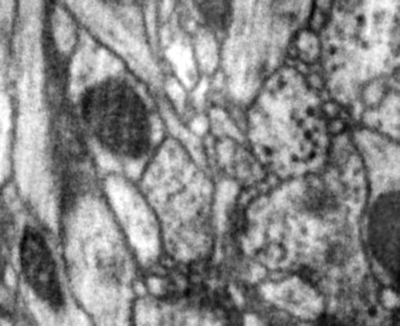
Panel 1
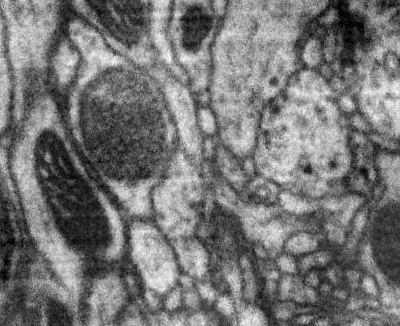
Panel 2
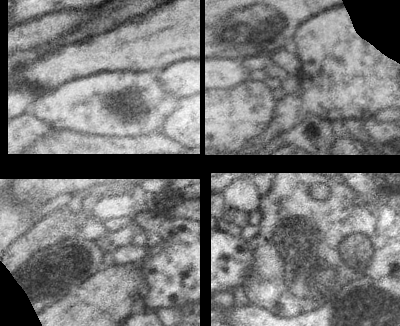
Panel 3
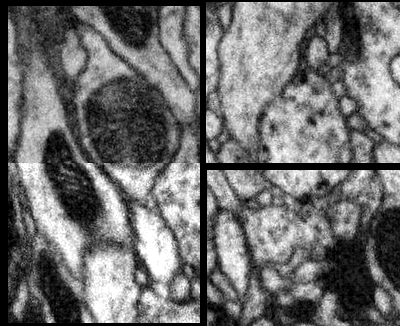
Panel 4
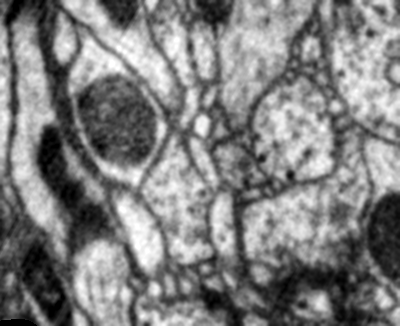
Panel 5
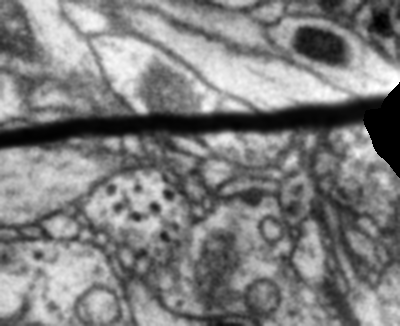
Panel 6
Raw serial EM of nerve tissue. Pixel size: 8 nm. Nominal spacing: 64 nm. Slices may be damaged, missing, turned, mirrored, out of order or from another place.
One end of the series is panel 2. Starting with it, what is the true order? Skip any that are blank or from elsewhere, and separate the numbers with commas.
2, 4, 5, 1, 6, 3

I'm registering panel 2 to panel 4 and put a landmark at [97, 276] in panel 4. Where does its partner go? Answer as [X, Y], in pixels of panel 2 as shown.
[90, 280]

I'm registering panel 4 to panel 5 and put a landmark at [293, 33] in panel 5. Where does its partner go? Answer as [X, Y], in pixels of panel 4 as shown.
[298, 34]

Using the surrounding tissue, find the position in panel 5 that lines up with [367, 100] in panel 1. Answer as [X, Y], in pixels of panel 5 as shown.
[367, 100]

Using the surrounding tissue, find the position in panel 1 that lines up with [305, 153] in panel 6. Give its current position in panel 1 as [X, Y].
[198, 272]

